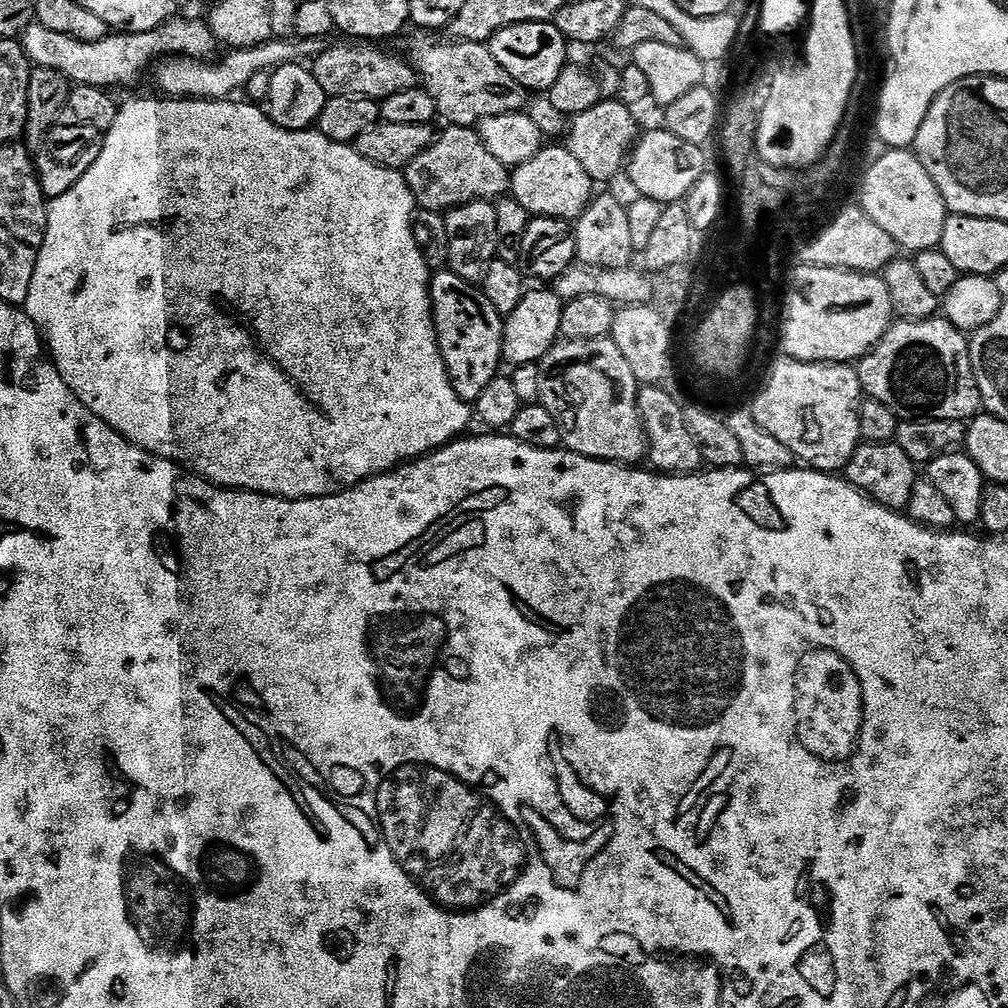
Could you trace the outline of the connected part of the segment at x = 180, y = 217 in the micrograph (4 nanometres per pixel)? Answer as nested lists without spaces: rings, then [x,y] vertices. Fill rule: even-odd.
[[[156,98],[156,99],[160,99],[160,100],[132,100],[132,101],[130,101],[130,102],[129,102],[129,104],[123,104],[123,103],[121,103],[121,104],[120,104],[120,105],[119,105],[119,107],[117,107],[117,109],[116,109],[116,117],[115,117],[115,118],[114,118],[114,126],[110,126],[110,130],[109,130],[109,131],[108,131],[108,133],[107,133],[107,134],[106,134],[106,138],[105,138],[105,139],[104,139],[104,145],[103,145],[103,146],[102,146],[102,150],[101,150],[101,151],[100,151],[100,153],[99,153],[99,154],[98,154],[98,158],[94,158],[94,166],[90,166],[90,170],[86,170],[86,174],[82,174],[82,178],[78,178],[78,182],[74,182],[74,186],[70,186],[70,190],[66,190],[66,194],[62,194],[62,195],[61,195],[61,196],[54,196],[54,197],[51,197],[51,200],[50,200],[50,203],[49,203],[49,206],[48,206],[48,225],[47,225],[47,226],[46,226],[46,234],[45,234],[45,235],[44,235],[44,241],[43,241],[43,242],[42,242],[42,246],[41,246],[41,247],[40,247],[40,253],[39,253],[39,254],[38,254],[38,262],[37,262],[37,263],[36,263],[36,265],[35,265],[35,266],[34,266],[34,274],[33,274],[33,275],[32,275],[32,277],[31,277],[31,278],[30,278],[30,294],[29,294],[29,295],[28,295],[28,297],[27,297],[27,298],[26,298],[26,302],[25,302],[25,303],[24,303],[24,304],[23,304],[23,306],[22,306],[22,308],[23,308],[23,311],[25,311],[25,312],[27,312],[27,313],[28,313],[28,316],[29,316],[29,317],[30,317],[30,318],[31,318],[31,319],[32,319],[32,320],[33,320],[33,322],[34,322],[34,323],[35,323],[35,324],[36,324],[36,329],[37,329],[37,330],[39,330],[39,331],[40,331],[40,335],[41,335],[41,337],[42,337],[42,339],[43,339],[43,341],[44,341],[44,343],[45,343],[45,345],[46,345],[46,352],[47,352],[47,355],[48,355],[48,356],[49,356],[49,357],[50,357],[50,359],[51,359],[51,361],[52,361],[52,363],[53,363],[53,364],[55,364],[55,366],[56,366],[56,369],[57,369],[57,370],[58,370],[58,374],[62,374],[62,378],[63,378],[63,379],[64,379],[64,381],[65,381],[65,382],[66,382],[66,386],[70,386],[70,390],[71,390],[71,391],[72,391],[72,392],[73,392],[73,393],[74,393],[74,395],[75,395],[75,396],[76,396],[76,397],[77,397],[77,398],[78,398],[78,399],[80,399],[80,401],[81,401],[81,402],[82,402],[82,406],[86,406],[86,410],[90,410],[90,411],[91,411],[91,412],[92,412],[92,413],[93,413],[93,414],[94,414],[94,415],[96,415],[96,416],[97,416],[97,417],[98,417],[98,418],[102,418],[102,422],[106,422],[106,426],[110,426],[110,427],[111,427],[111,428],[113,428],[113,430],[114,430],[114,431],[115,431],[115,432],[120,432],[120,433],[122,433],[122,434],[123,434],[123,436],[125,436],[125,438],[127,438],[127,439],[128,439],[128,441],[130,441],[130,442],[131,442],[131,444],[133,444],[133,445],[134,445],[134,446],[138,446],[138,447],[139,447],[139,448],[141,448],[141,449],[142,449],[142,450],[146,450],[146,451],[147,451],[147,452],[149,452],[149,453],[150,453],[150,454],[154,454],[154,455],[155,455],[155,456],[161,456],[161,457],[162,457],[162,458],[166,458],[166,459],[167,459],[167,460],[173,460],[173,461],[174,461],[174,463],[176,463],[176,464],[179,464],[179,465],[180,465],[180,467],[181,467],[181,468],[183,468],[183,469],[185,469],[185,470],[191,470],[191,471],[192,471],[192,472],[193,472],[193,473],[195,473],[195,475],[197,475],[197,476],[202,476],[202,477],[204,477],[204,479],[206,479],[206,480],[209,480],[209,481],[210,481],[210,483],[211,483],[211,484],[218,484],[218,485],[220,485],[220,487],[221,487],[221,488],[230,488],[230,489],[233,489],[233,490],[239,490],[239,491],[241,491],[241,492],[260,492],[260,493],[261,493],[261,494],[262,494],[262,495],[263,495],[263,496],[280,496],[280,497],[281,497],[281,498],[283,498],[283,500],[309,500],[309,499],[310,499],[310,498],[318,498],[318,497],[319,497],[319,496],[333,496],[333,495],[334,495],[334,494],[338,494],[338,493],[339,493],[339,492],[347,492],[347,491],[348,491],[348,489],[349,489],[349,488],[353,488],[353,486],[354,486],[354,485],[355,485],[355,484],[360,484],[360,483],[361,483],[361,482],[363,482],[363,481],[364,481],[364,480],[369,480],[369,479],[370,479],[370,477],[372,477],[372,476],[380,476],[380,475],[381,475],[381,474],[383,474],[383,472],[390,472],[390,471],[392,471],[392,469],[393,469],[393,468],[398,468],[398,467],[400,467],[400,465],[401,465],[401,463],[402,463],[402,462],[407,462],[407,461],[409,461],[409,460],[415,460],[415,459],[417,459],[417,458],[419,458],[419,457],[422,457],[422,456],[427,456],[427,455],[428,455],[428,453],[429,453],[429,452],[434,452],[434,451],[436,451],[436,449],[437,449],[437,448],[442,448],[442,447],[444,447],[444,445],[446,445],[446,444],[450,444],[450,443],[452,443],[452,441],[453,441],[453,440],[455,440],[455,439],[457,439],[457,438],[460,438],[460,437],[463,437],[463,436],[464,436],[464,435],[465,435],[465,433],[467,433],[467,432],[468,432],[468,431],[469,431],[469,429],[468,429],[468,430],[467,430],[467,428],[468,428],[468,423],[470,423],[470,422],[471,422],[471,423],[473,423],[473,420],[474,420],[474,412],[473,412],[473,409],[472,409],[472,408],[471,408],[471,407],[470,407],[470,404],[469,404],[469,401],[466,401],[466,400],[463,400],[463,399],[462,399],[462,398],[458,398],[458,394],[457,394],[457,393],[456,393],[456,391],[455,391],[455,390],[454,390],[454,386],[453,386],[453,385],[452,385],[452,383],[451,383],[451,382],[450,382],[450,378],[449,378],[449,377],[448,377],[448,375],[447,375],[447,374],[446,374],[446,366],[445,366],[445,365],[444,365],[444,363],[443,363],[443,362],[442,362],[442,354],[441,354],[441,353],[440,353],[440,347],[439,347],[439,346],[438,346],[438,338],[437,338],[437,337],[436,337],[436,323],[435,323],[435,322],[434,322],[434,318],[433,318],[433,317],[432,317],[432,299],[431,299],[431,298],[430,298],[430,283],[429,283],[429,280],[430,280],[430,269],[429,269],[429,267],[428,267],[428,263],[427,263],[427,262],[426,262],[426,261],[425,261],[425,260],[424,260],[424,255],[423,255],[423,254],[422,254],[422,250],[421,250],[421,249],[420,249],[420,240],[419,240],[419,239],[418,239],[418,236],[417,236],[417,235],[409,235],[409,231],[410,231],[410,230],[411,230],[411,229],[412,229],[412,228],[411,228],[411,226],[409,226],[409,225],[407,225],[407,215],[406,215],[406,209],[408,209],[408,208],[416,208],[416,207],[417,207],[417,203],[416,203],[416,199],[415,199],[415,198],[414,198],[414,194],[413,194],[413,193],[412,193],[412,191],[411,191],[411,190],[410,190],[410,186],[409,186],[409,185],[408,185],[408,184],[407,184],[407,183],[406,183],[406,182],[405,182],[405,181],[404,181],[404,172],[403,172],[403,171],[400,171],[400,170],[397,170],[397,169],[394,169],[394,168],[383,168],[383,167],[382,167],[382,166],[378,166],[378,165],[377,165],[377,164],[375,164],[375,163],[374,163],[374,162],[370,162],[370,161],[369,161],[369,160],[367,160],[367,159],[366,159],[366,158],[362,158],[362,154],[358,154],[358,153],[357,153],[357,152],[356,152],[356,150],[355,150],[355,147],[353,147],[353,145],[351,145],[351,144],[339,144],[339,143],[338,143],[338,142],[334,142],[334,141],[333,141],[333,140],[331,140],[331,139],[330,139],[330,138],[326,138],[326,137],[325,137],[325,136],[323,136],[323,134],[322,134],[322,133],[321,133],[321,132],[319,132],[319,130],[309,130],[309,131],[306,131],[306,132],[291,132],[291,131],[290,131],[290,130],[286,130],[286,129],[285,129],[285,128],[283,128],[283,127],[282,127],[282,126],[278,126],[278,125],[277,125],[277,124],[276,124],[276,123],[275,123],[275,122],[274,122],[274,121],[273,121],[273,120],[271,120],[271,119],[270,119],[270,117],[268,117],[268,113],[267,113],[267,111],[265,111],[265,109],[264,109],[264,108],[263,108],[263,107],[261,107],[261,105],[260,105],[260,108],[259,108],[259,106],[258,106],[258,105],[256,105],[256,104],[239,104],[239,102],[238,102],[238,101],[239,101],[239,99],[236,99],[236,98],[229,98],[229,99],[227,99],[227,100],[185,100],[185,99],[183,99],[183,98]]]

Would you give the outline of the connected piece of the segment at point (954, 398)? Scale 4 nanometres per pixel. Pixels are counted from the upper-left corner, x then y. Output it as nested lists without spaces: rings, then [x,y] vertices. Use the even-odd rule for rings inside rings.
[[[943,315],[931,320],[897,319],[875,348],[859,361],[860,386],[869,400],[890,406],[894,414],[905,420],[962,420],[971,421],[981,411],[982,401],[978,382],[974,378],[974,366],[968,349],[969,337],[959,332]]]

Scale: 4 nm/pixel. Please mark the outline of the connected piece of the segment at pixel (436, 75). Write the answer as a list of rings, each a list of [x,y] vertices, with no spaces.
[[[453,39],[452,44],[424,44],[416,48],[410,55],[411,63],[416,69],[419,83],[434,98],[436,111],[441,117],[448,119],[449,125],[457,128],[471,128],[479,125],[486,118],[494,118],[498,114],[514,114],[524,112],[530,101],[529,89],[520,85],[502,66],[498,66],[498,58],[490,54],[487,43],[475,44],[469,40]]]

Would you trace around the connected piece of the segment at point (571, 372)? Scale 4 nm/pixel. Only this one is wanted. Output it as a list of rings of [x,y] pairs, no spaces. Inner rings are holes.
[[[610,336],[602,339],[557,341],[539,365],[539,403],[550,410],[550,414],[554,414],[554,422],[558,422],[560,438],[567,451],[577,452],[591,460],[609,460],[611,464],[625,466],[639,465],[645,459],[648,438],[644,434],[644,423],[640,420],[636,401],[641,385],[636,382],[629,363]]]

